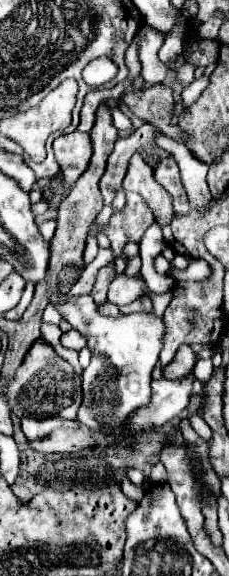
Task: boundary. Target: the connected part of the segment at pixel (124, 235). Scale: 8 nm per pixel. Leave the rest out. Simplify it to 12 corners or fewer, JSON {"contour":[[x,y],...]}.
{"contour":[[126,194],[126,206],[110,224],[93,224],[89,236],[103,232],[120,258],[126,242],[140,242],[154,214],[146,202]]}

